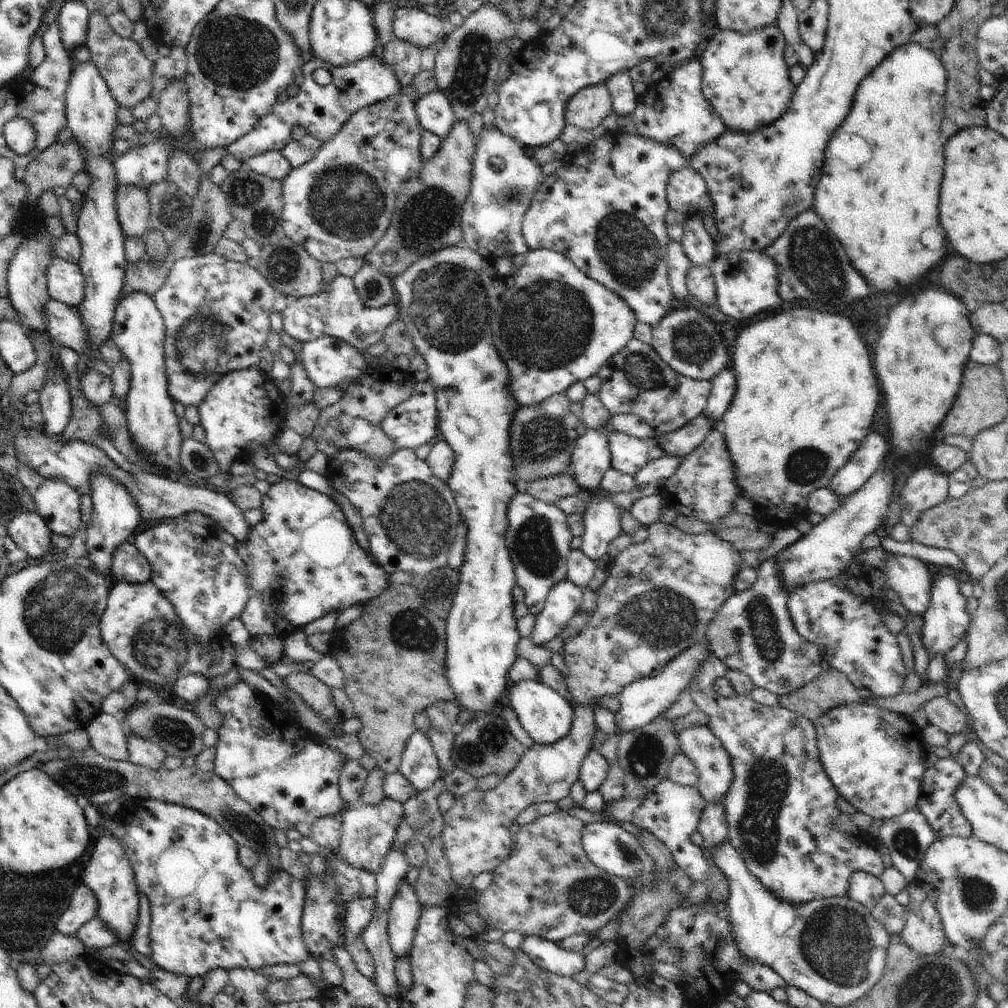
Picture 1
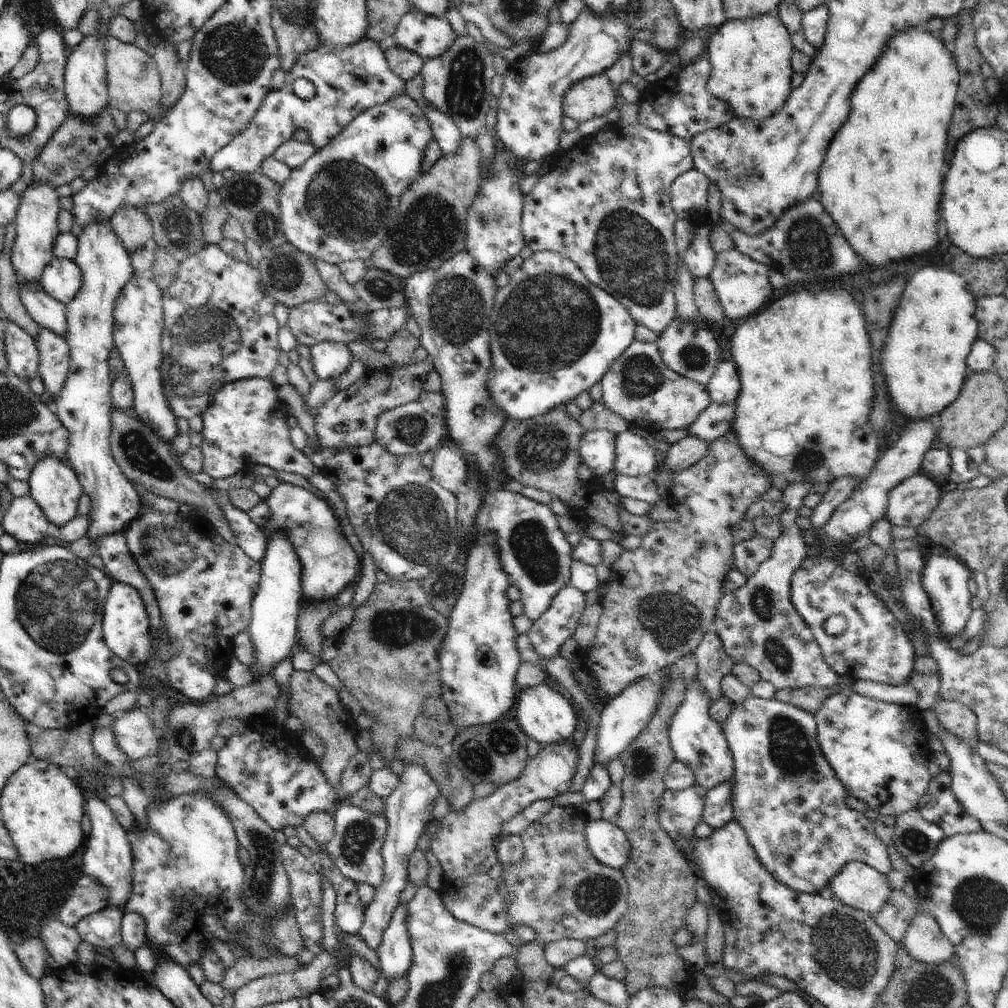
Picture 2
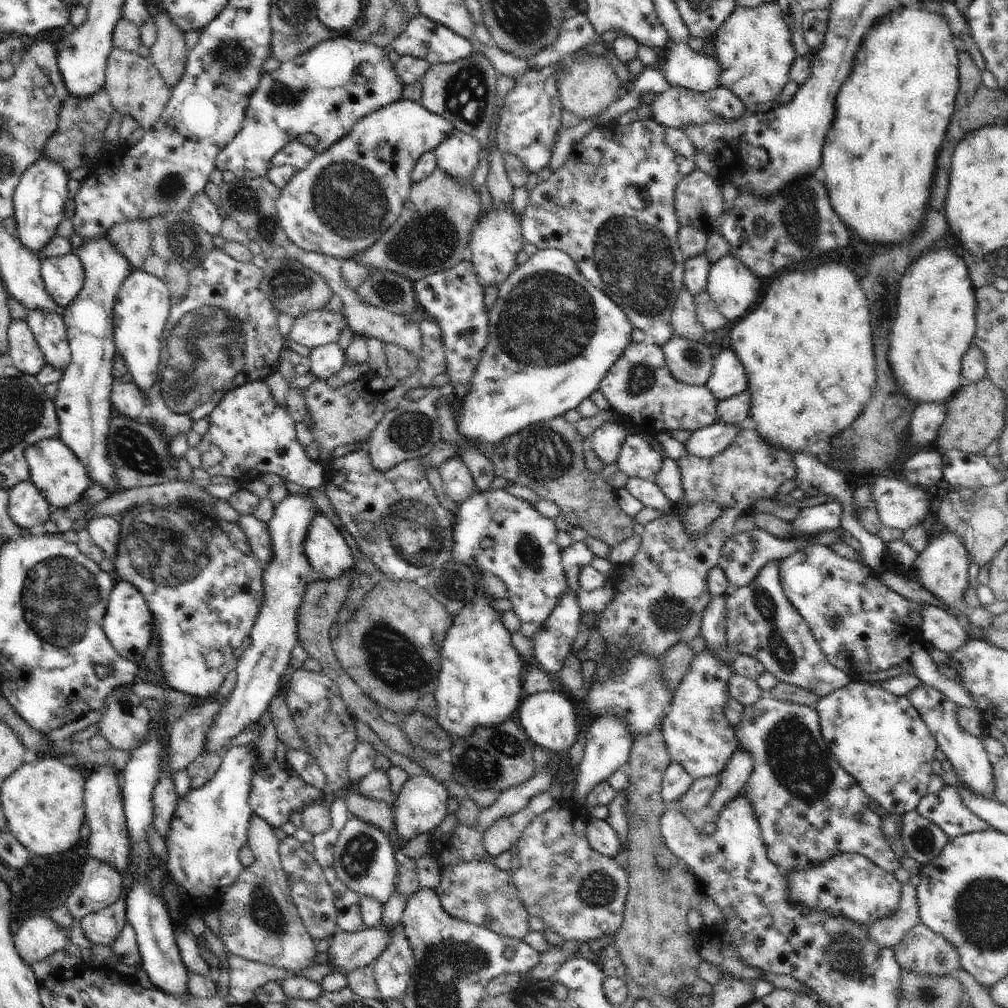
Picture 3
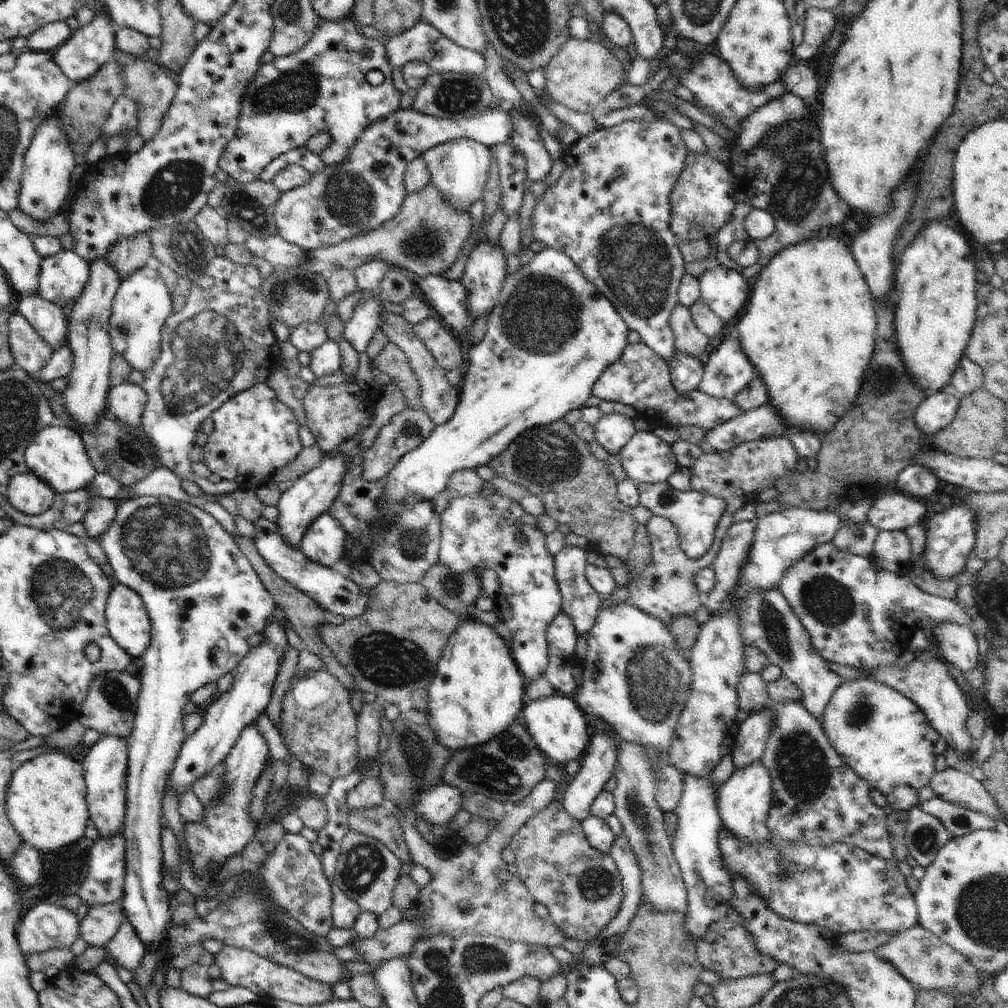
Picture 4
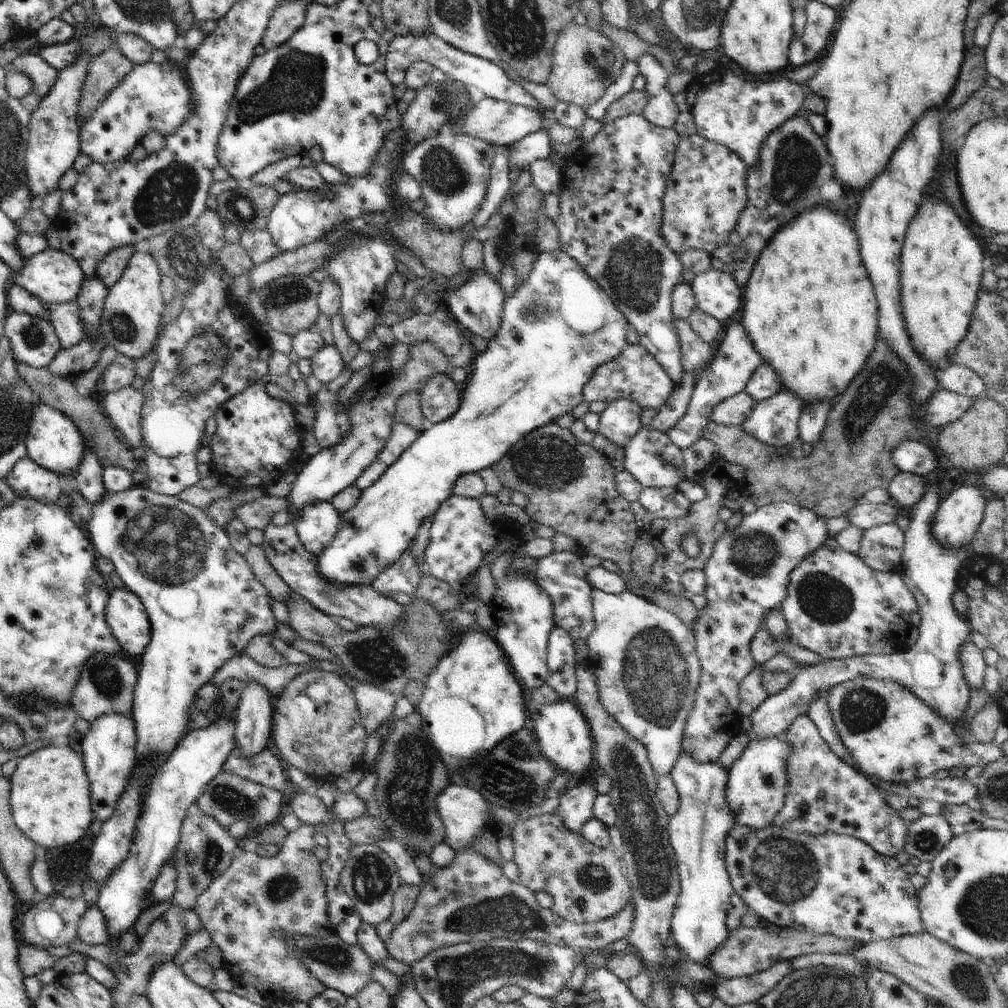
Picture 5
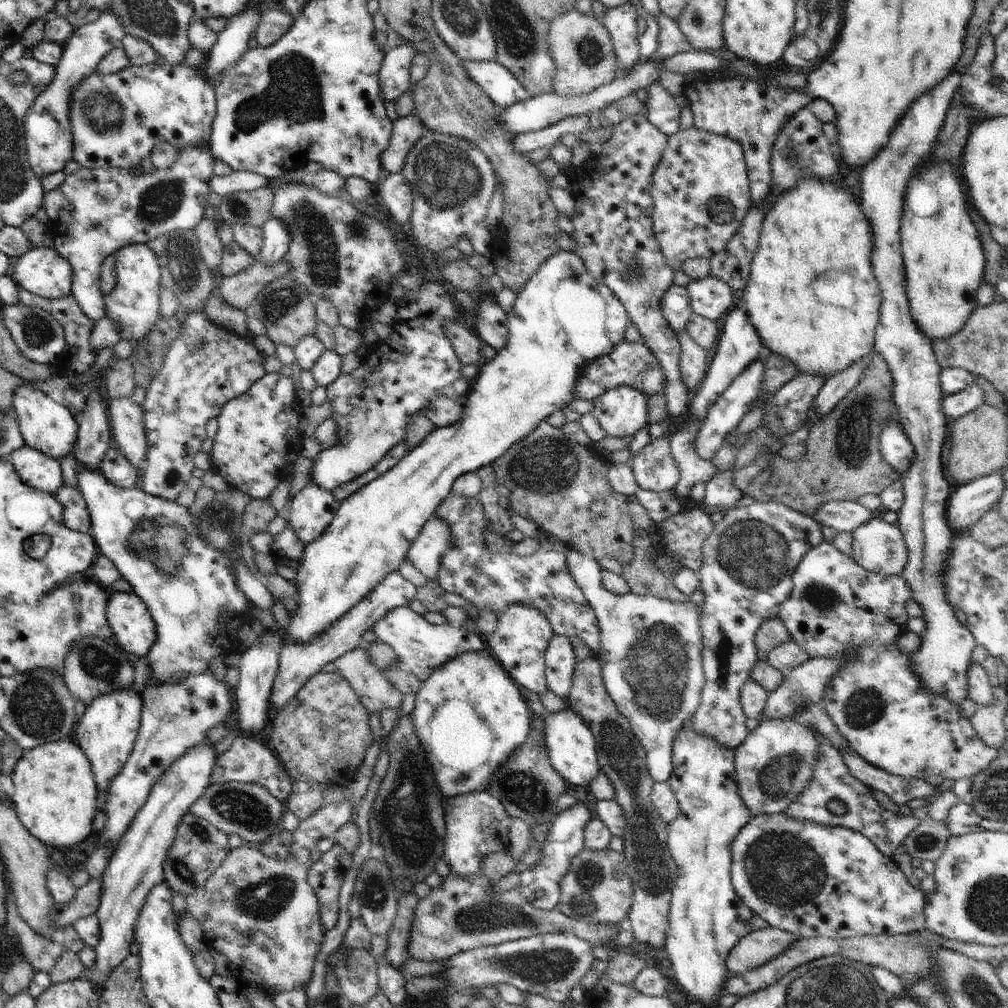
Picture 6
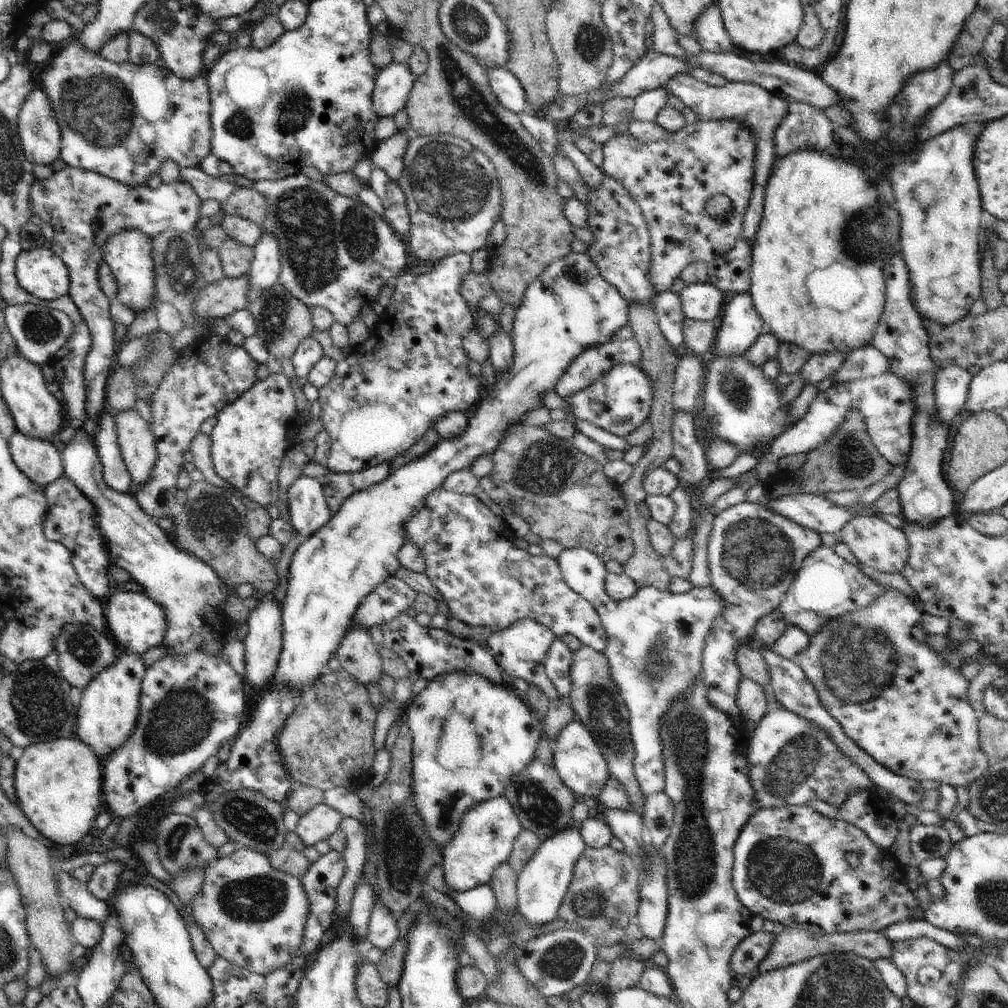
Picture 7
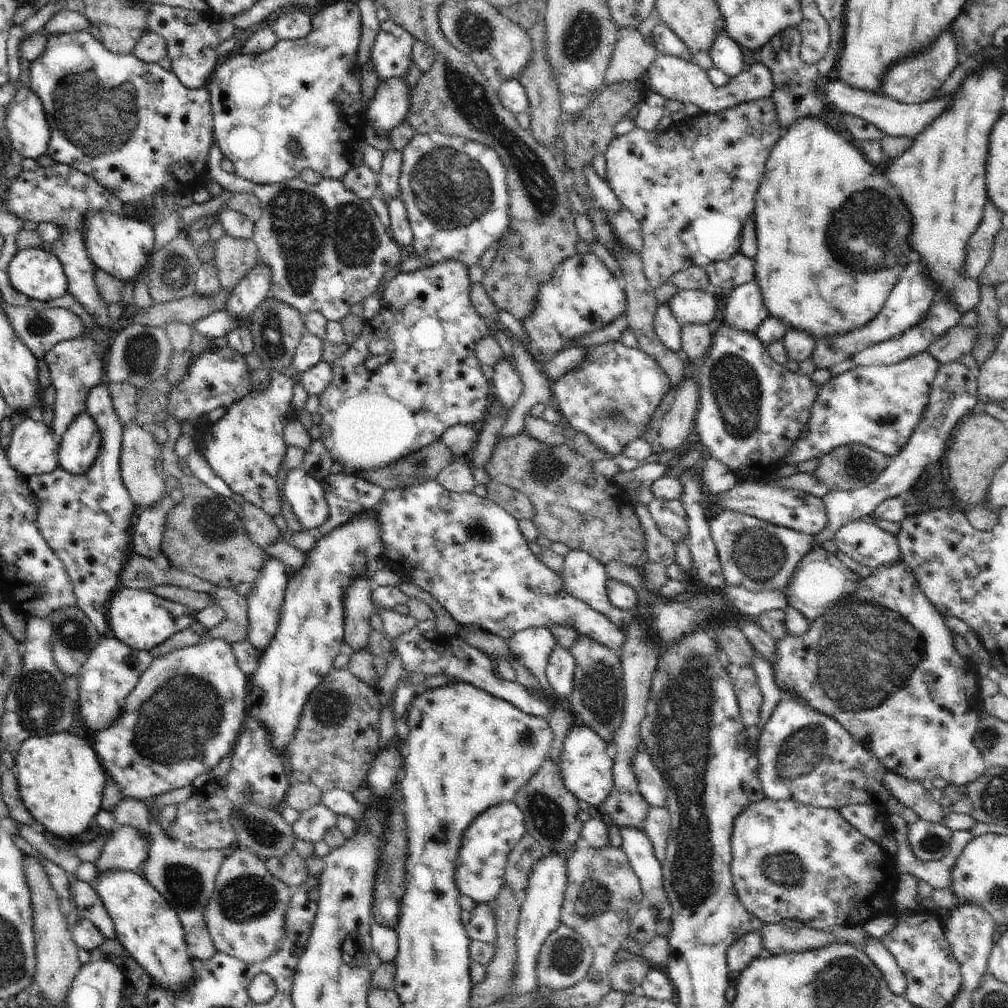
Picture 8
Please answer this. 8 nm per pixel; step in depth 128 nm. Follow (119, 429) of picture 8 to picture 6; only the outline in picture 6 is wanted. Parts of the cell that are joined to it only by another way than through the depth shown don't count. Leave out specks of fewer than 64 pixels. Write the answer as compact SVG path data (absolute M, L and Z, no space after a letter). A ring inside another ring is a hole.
M113 444L104 454L100 469L106 480L115 487L130 489L139 486L141 472ZM62 488L53 494L64 506L64 524L66 528L76 530L79 533L88 533L91 527L91 520L87 511L87 504L83 494L76 488Z

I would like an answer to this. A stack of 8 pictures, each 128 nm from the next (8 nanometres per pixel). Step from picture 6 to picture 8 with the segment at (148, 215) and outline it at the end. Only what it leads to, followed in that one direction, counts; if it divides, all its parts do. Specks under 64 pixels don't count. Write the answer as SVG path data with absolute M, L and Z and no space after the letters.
M56 163L50 168L40 167L38 170L27 171L22 169L20 176L16 178L16 182L12 182L10 190L8 190L8 200L4 202L6 212L18 216L20 220L32 220L36 224L52 223L58 224L62 228L60 238L51 245L51 252L62 262L62 268L69 282L68 292L84 306L84 310L94 318L94 322L100 328L108 328L108 330L116 328L114 321L108 315L109 304L104 301L96 288L95 274L96 266L92 264L86 244L84 244L84 216L92 214L92 212L112 212L124 218L134 218L134 220L142 220L146 215L152 222L154 220L154 206L150 208L140 208L140 206L132 206L122 202L118 196L114 196L108 188L104 188L102 184L98 184L92 176L76 170L68 165Z

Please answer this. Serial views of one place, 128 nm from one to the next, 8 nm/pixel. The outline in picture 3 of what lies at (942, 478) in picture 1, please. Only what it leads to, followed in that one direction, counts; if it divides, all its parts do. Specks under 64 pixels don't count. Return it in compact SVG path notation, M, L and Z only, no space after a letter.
M878 475L875 481L872 484L872 498L882 525L905 531L924 521L930 508L926 488L888 476Z

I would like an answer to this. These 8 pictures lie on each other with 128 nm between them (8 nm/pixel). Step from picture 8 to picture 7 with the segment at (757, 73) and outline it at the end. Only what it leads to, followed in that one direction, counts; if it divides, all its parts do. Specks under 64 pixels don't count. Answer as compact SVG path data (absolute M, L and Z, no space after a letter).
M678 74L674 76L666 86L663 86L671 96L674 94L680 98L685 106L691 108L697 116L698 121L709 120L736 120L738 124L744 124L752 130L756 138L756 158L754 158L754 190L750 198L749 206L745 214L741 236L753 241L756 236L757 228L762 222L764 197L766 196L766 186L770 172L775 167L775 142L774 135L776 128L782 124L782 120L788 114L790 102L776 96L775 93L768 92L756 84L746 84L745 82L726 82L724 86L714 86L698 80L693 75Z

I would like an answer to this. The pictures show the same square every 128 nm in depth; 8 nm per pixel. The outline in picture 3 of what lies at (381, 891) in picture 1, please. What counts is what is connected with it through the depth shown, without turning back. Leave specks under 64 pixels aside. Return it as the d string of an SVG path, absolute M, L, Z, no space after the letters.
M423 774L410 776L400 788L396 802L391 805L398 838L408 842L408 840L418 838L421 834L435 832L438 824L448 815L448 810L446 810L448 797L448 790L432 776Z

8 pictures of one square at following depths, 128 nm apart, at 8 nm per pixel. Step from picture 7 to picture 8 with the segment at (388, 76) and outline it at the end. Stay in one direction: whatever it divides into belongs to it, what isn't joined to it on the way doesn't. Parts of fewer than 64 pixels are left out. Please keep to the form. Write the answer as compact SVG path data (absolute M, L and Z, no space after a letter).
M388 78L379 80L373 100L368 105L369 125L378 132L378 136L390 134L410 108L411 87L406 78Z

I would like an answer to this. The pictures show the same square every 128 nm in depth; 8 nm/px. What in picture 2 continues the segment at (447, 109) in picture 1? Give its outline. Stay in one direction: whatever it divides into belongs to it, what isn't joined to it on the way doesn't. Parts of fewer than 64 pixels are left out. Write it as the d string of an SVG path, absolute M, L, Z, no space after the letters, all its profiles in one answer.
M428 102L420 105L420 108L432 126L433 139L439 144L442 156L454 154L463 138L460 128L452 118L446 116L442 110L430 106Z

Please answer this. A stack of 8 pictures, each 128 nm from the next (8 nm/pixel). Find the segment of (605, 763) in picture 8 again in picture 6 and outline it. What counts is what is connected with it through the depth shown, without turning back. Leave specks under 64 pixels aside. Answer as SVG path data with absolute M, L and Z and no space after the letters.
M536 693L530 696L529 702L532 702L529 704L532 714L544 718L544 744L546 744L546 750L548 750L548 756L554 770L557 770L560 776L572 786L588 788L592 780L601 772L596 752L596 741L583 718L571 707L562 710L562 712L550 714L540 699L536 698Z

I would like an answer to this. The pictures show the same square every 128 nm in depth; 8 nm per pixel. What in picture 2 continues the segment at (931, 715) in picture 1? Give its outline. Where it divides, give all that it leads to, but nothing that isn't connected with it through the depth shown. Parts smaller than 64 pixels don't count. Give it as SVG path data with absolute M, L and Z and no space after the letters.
M938 697L931 709L936 712L940 724L947 728L950 734L971 741L972 744L978 742L978 718L976 718L976 714L970 708L957 701Z

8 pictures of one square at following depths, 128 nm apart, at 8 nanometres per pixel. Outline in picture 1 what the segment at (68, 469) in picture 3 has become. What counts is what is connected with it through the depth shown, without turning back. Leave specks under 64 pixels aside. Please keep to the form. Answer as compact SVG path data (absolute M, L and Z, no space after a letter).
M47 478L34 496L36 512L48 524L51 532L69 536L81 529L81 496L64 480Z

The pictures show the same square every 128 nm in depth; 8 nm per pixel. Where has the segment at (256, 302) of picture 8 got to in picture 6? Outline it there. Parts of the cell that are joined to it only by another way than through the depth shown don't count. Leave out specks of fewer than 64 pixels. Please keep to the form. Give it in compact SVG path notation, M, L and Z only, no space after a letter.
M271 216L263 226L264 238L262 248L257 261L260 260L266 266L274 266L278 264L282 258L285 258L286 253L290 250L292 238L290 232L286 228L284 222L280 222L280 218Z

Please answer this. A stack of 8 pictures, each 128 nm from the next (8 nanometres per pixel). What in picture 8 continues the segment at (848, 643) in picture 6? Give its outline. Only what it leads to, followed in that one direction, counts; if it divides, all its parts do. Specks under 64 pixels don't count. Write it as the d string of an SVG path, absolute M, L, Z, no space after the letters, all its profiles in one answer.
M821 546L814 547L814 550L800 560L788 580L788 586L785 588L786 607L796 608L810 622L814 622L828 608L836 606L846 596L856 593L860 584L862 584L862 578L854 570L850 570L834 553L827 552Z

